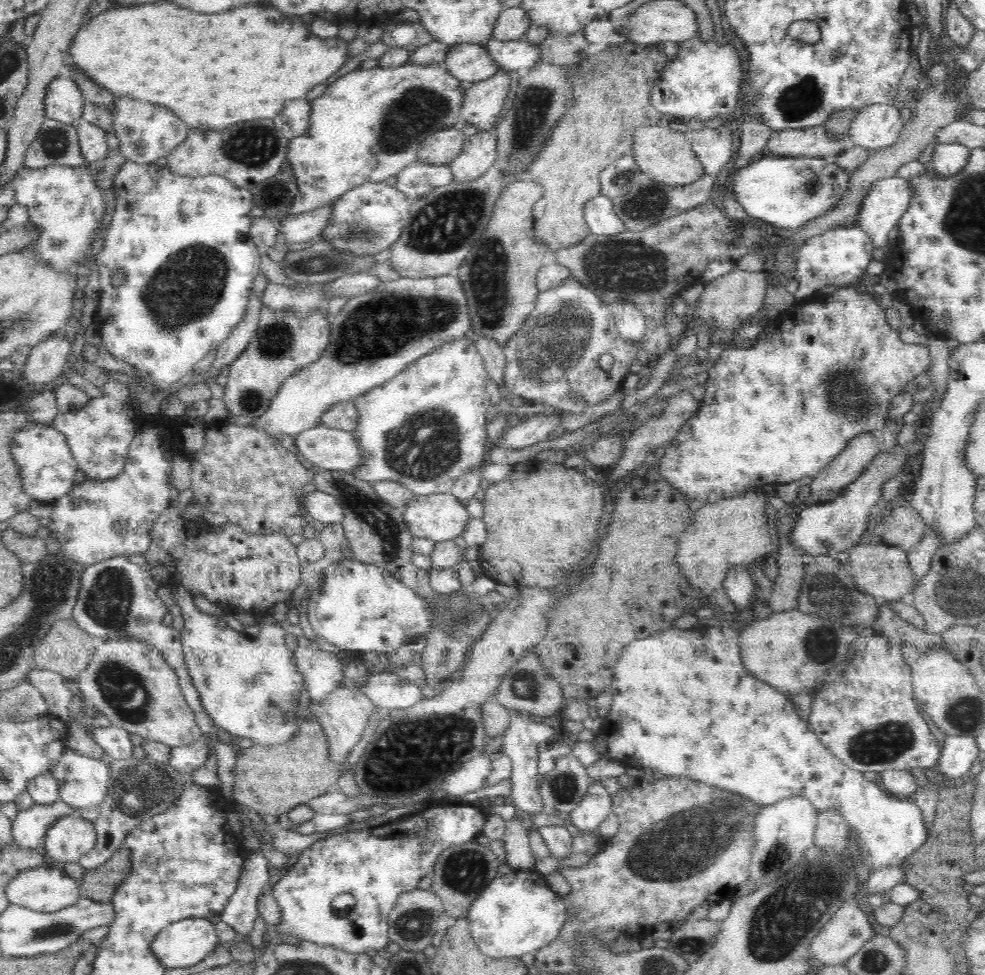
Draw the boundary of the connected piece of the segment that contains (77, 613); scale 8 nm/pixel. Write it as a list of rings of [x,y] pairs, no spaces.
[[[116,556],[116,558],[108,558],[94,566],[86,567],[84,573],[80,574],[80,584],[80,591],[71,617],[82,630],[85,630],[97,641],[135,638],[144,644],[155,646],[166,660],[166,664],[172,668],[172,671],[176,671],[180,690],[195,714],[195,721],[199,725],[202,735],[206,737],[206,747],[210,751],[208,760],[194,770],[188,779],[202,787],[219,787],[220,781],[214,753],[214,745],[218,741],[217,728],[213,726],[212,719],[204,710],[200,693],[196,690],[188,673],[183,657],[181,630],[166,626],[162,622],[162,618],[168,613],[168,608],[157,594],[160,583],[152,578],[149,570],[145,570],[143,566],[134,565],[127,556]]]

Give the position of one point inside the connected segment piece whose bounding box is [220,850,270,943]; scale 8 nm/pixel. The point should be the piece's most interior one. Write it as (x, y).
(241, 911)

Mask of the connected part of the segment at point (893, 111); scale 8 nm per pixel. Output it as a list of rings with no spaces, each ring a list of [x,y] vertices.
[[[871,104],[858,110],[848,133],[855,146],[875,152],[892,146],[904,126],[900,112],[893,104]]]

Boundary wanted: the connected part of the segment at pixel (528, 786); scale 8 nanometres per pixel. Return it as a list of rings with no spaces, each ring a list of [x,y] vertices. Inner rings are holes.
[[[517,711],[512,712],[510,726],[505,730],[503,736],[503,746],[502,751],[505,752],[512,761],[512,772],[510,776],[510,784],[512,784],[511,797],[513,798],[515,806],[519,810],[523,810],[525,813],[528,813],[531,816],[540,813],[545,809],[544,803],[542,803],[542,795],[538,792],[538,769],[537,762],[539,759],[539,753],[542,746],[548,744],[551,741],[553,734],[555,733],[552,730],[552,727],[546,725],[543,720],[537,720],[533,717],[529,720],[528,718],[520,717]]]

